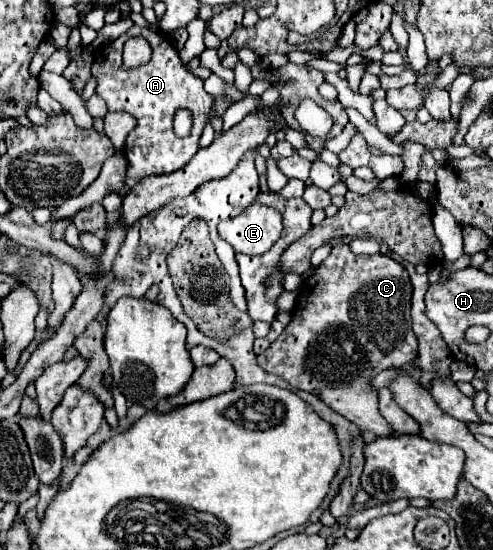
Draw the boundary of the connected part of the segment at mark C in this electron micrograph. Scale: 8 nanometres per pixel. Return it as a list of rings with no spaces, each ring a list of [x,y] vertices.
[[[345,242],[335,244],[331,254],[317,266],[317,270],[303,280],[297,296],[289,326],[283,334],[257,356],[257,364],[275,376],[287,380],[293,388],[319,396],[329,408],[355,422],[361,432],[371,438],[393,436],[393,428],[379,416],[377,388],[371,386],[373,378],[389,368],[401,368],[417,356],[417,338],[411,330],[411,282],[407,270],[385,254],[357,256]]]

